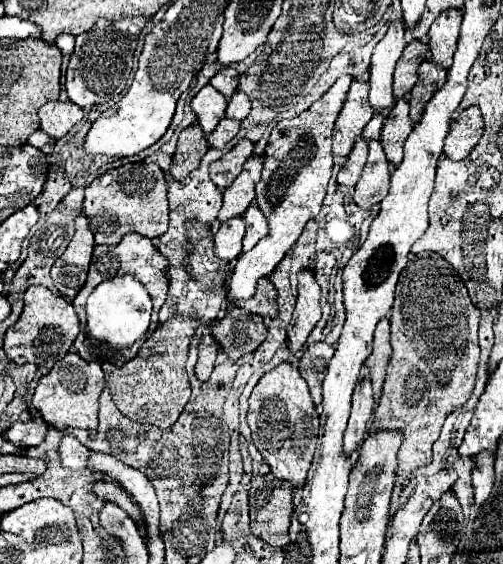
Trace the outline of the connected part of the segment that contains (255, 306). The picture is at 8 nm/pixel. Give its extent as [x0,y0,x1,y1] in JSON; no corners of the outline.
[236,279,278,317]

